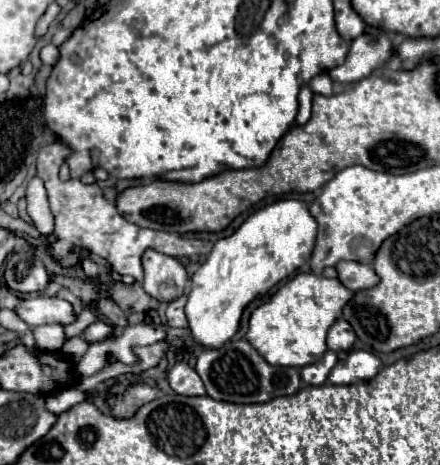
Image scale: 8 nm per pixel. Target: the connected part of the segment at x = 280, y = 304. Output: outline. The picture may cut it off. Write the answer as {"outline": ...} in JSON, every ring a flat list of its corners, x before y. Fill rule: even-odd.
{"outline":[[298,274,290,282,280,286,266,304,258,306,252,312,246,338,272,366,302,368,306,364,314,364,328,350,328,328,340,318,344,304,348,304,354,294,356,292,344,288,344,284,340,284,340,280,336,278]]}

